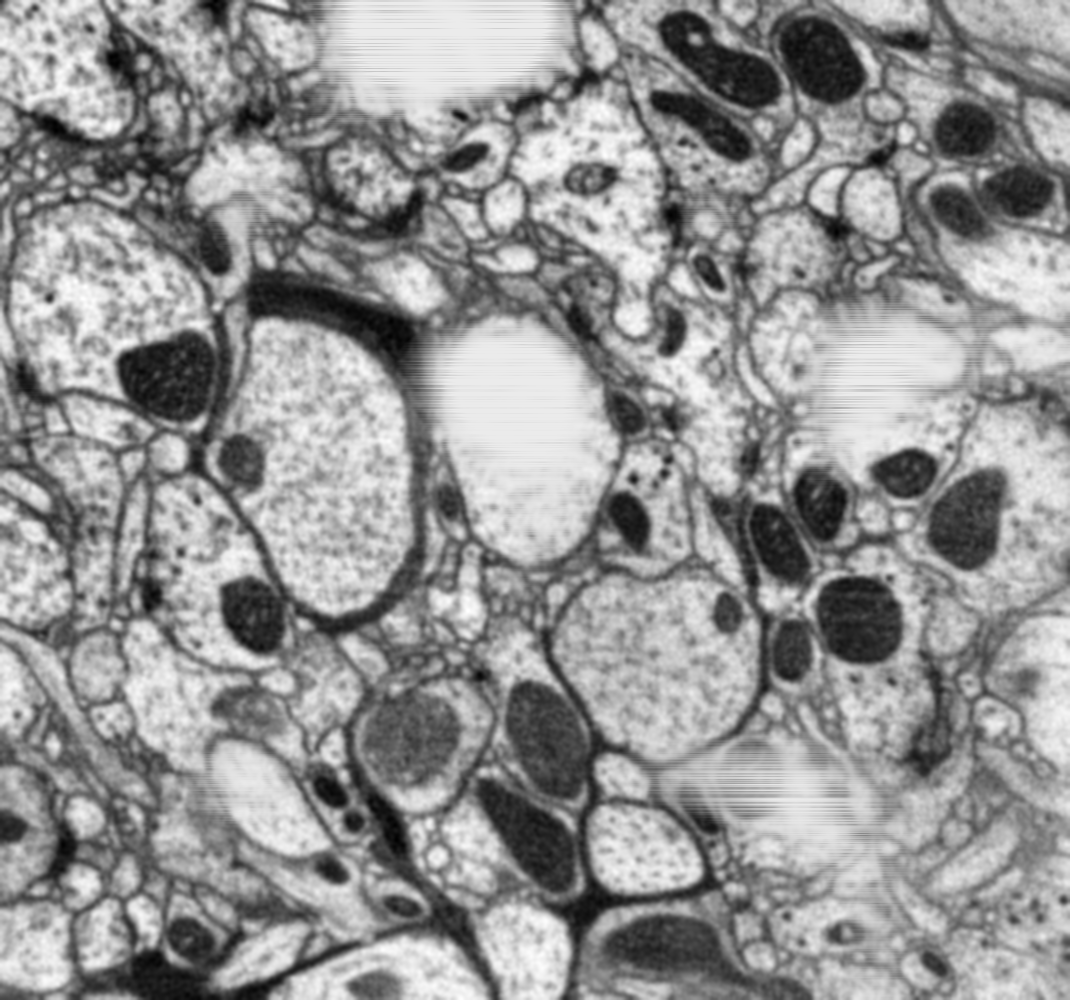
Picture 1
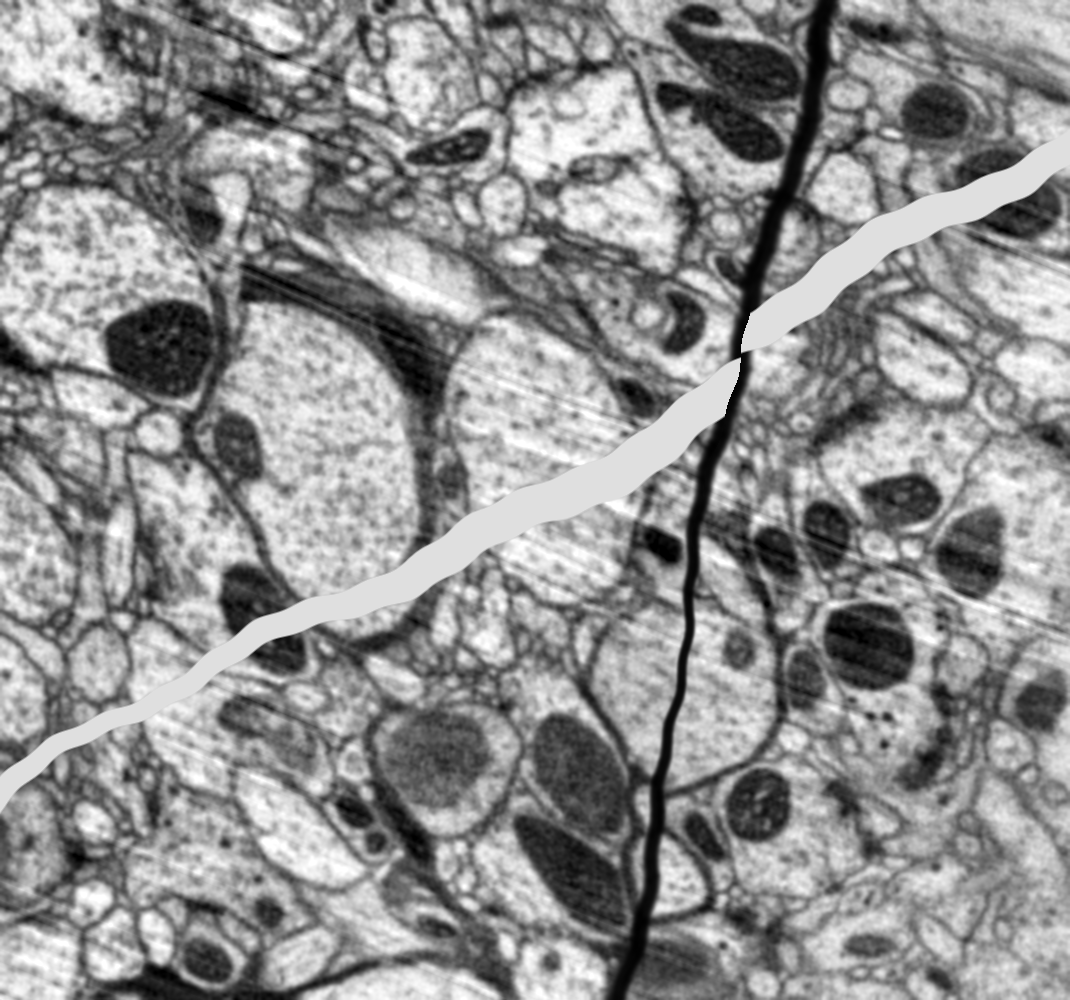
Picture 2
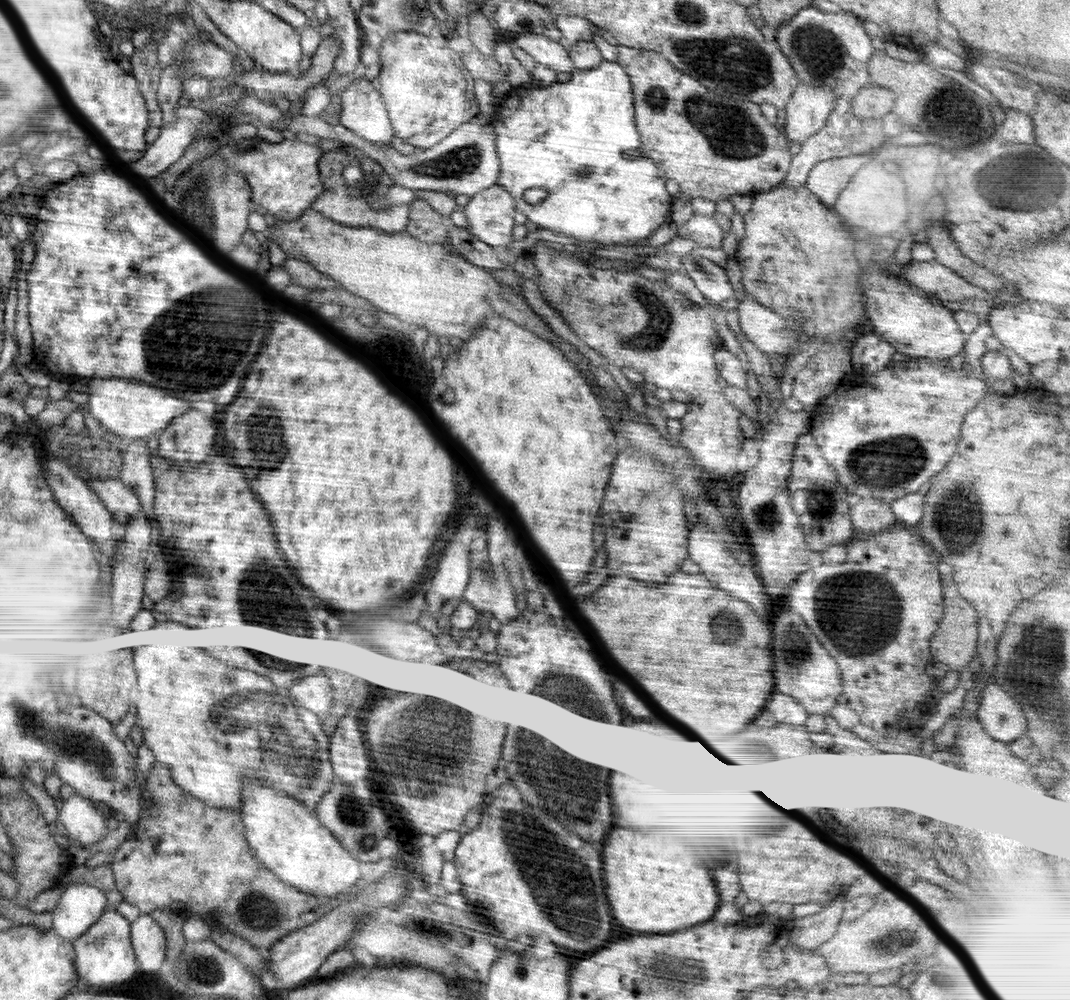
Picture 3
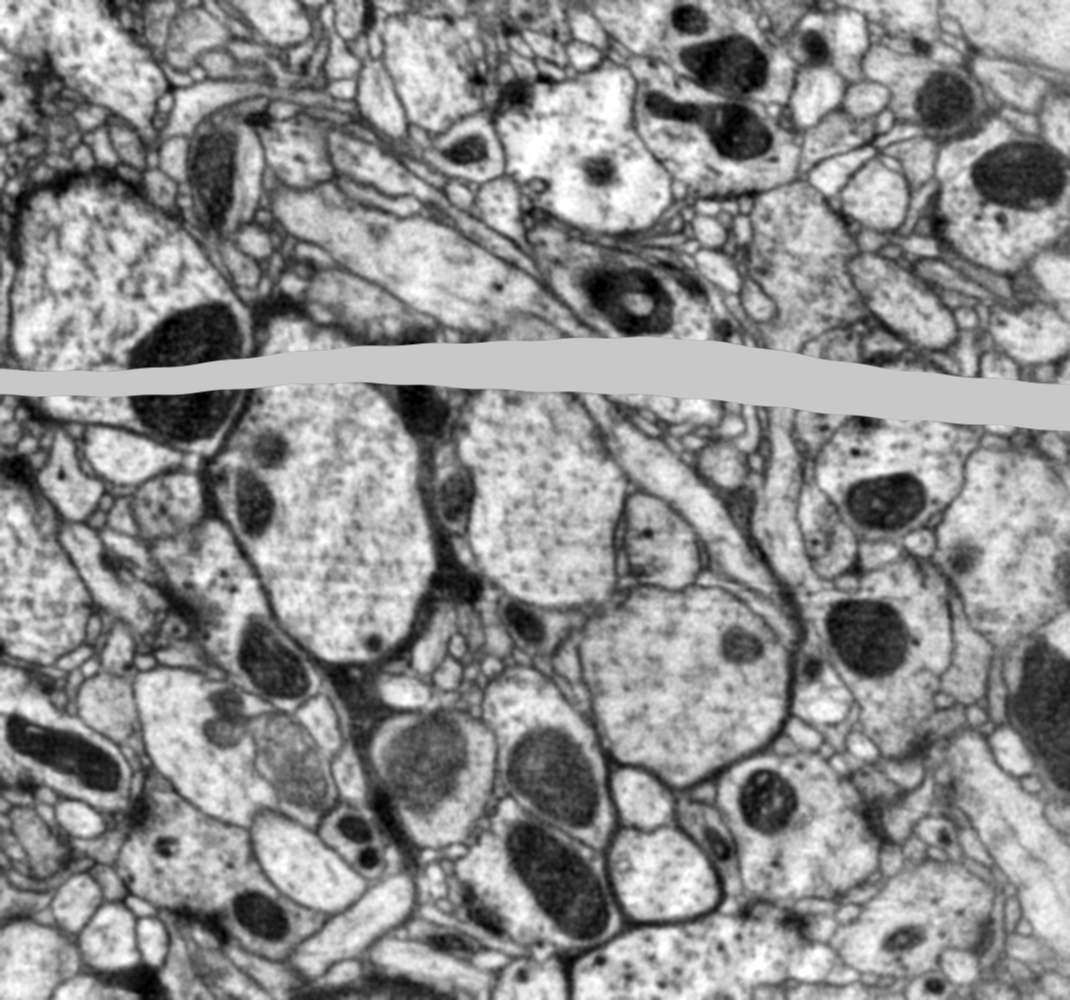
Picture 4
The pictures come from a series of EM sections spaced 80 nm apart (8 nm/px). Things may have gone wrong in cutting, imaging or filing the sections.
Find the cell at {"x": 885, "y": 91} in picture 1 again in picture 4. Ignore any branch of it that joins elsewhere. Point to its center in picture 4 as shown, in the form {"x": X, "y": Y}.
{"x": 863, "y": 100}

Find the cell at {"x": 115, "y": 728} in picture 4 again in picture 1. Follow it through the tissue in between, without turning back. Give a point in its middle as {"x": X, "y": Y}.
{"x": 97, "y": 667}

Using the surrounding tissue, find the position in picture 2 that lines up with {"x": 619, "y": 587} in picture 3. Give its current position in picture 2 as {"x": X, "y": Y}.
{"x": 664, "y": 612}

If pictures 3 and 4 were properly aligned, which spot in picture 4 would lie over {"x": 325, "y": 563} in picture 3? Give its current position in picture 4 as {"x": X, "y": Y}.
{"x": 310, "y": 612}

